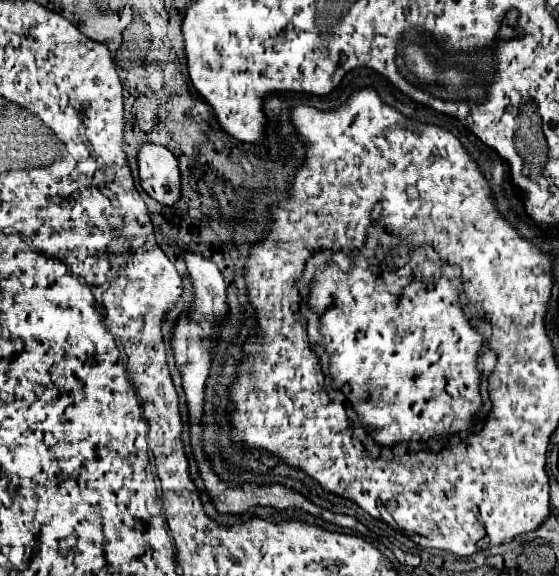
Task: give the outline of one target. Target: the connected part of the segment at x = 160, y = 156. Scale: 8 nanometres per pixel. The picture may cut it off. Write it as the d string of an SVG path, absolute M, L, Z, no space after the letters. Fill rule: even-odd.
M143 143L137 161L139 161L139 183L143 191L163 205L177 203L181 195L177 157L167 147Z

